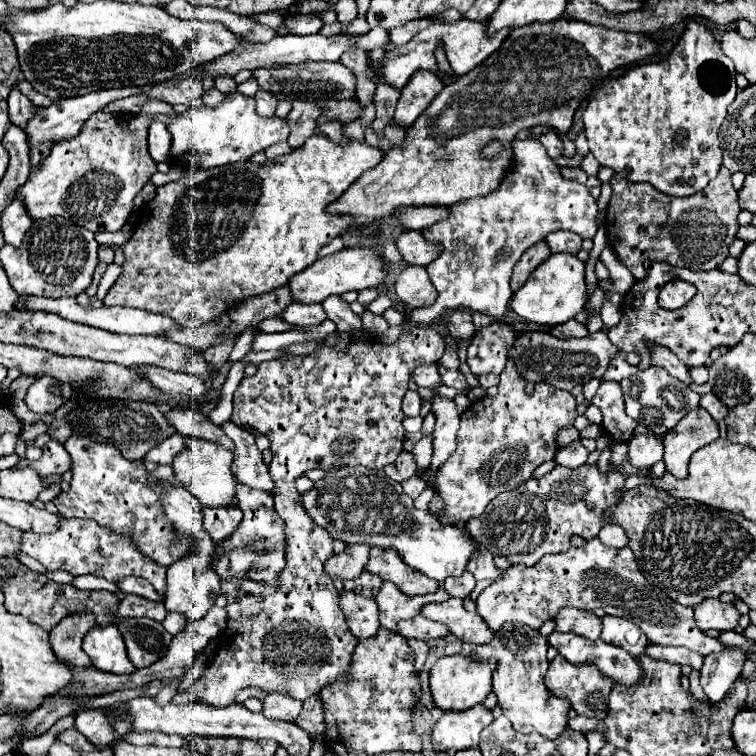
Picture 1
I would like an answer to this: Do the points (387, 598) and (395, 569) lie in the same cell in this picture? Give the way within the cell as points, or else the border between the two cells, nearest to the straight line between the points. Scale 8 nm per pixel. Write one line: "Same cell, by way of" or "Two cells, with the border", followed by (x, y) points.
Two cells, with the border (384, 581), (395, 584), (407, 596), (430, 594), (436, 592), (437, 588), (441, 585)

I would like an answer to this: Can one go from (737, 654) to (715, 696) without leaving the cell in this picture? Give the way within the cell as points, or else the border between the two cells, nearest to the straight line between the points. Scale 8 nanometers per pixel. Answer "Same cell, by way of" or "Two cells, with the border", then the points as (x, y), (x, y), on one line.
Same cell, by way of (723, 671)

